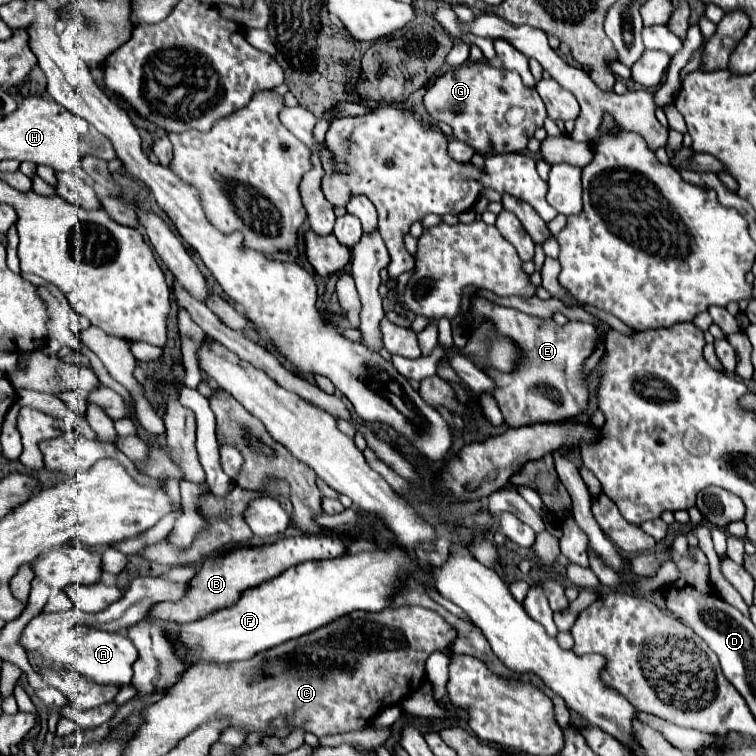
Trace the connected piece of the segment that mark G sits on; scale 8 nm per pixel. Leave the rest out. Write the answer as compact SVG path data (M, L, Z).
M468 63L460 69L450 69L442 77L434 81L434 85L424 95L424 105L428 113L436 121L444 121L452 127L452 133L456 139L468 143L478 153L514 153L522 151L528 143L528 139L534 135L534 129L540 127L546 119L544 101L536 93L536 89L524 87L518 73L506 71L502 67L486 63Z

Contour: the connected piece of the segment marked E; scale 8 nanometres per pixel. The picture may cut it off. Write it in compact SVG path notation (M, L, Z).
M474 299L476 325L484 317L490 317L498 331L512 337L522 349L522 363L514 373L502 373L496 369L486 371L496 379L496 393L492 393L502 409L504 421L510 427L522 427L532 423L554 423L566 417L574 417L586 407L588 391L582 377L582 361L592 353L598 333L594 325L568 321L566 325L556 325L552 319L538 319L516 309L492 305L484 299Z

